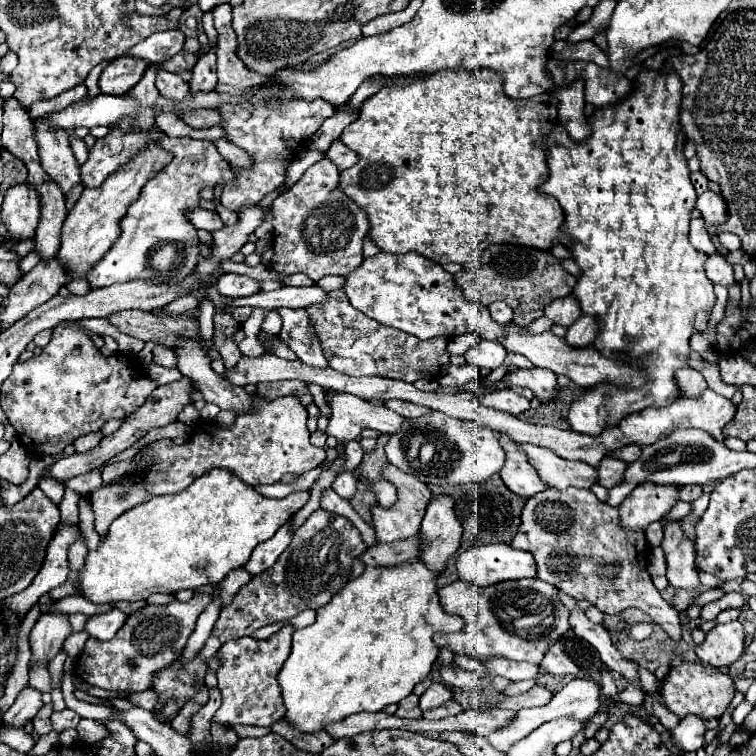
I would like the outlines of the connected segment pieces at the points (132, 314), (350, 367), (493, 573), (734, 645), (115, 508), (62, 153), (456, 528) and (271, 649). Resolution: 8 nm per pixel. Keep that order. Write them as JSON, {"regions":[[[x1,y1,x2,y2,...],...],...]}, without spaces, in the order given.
{"regions":[[[119,311,109,315,109,323,129,337,139,337,143,341,155,339,171,349,175,349,183,333,199,337,199,323,187,321,187,317,155,317,147,311]],[[341,289,329,291,327,299,311,305,307,313,323,345,323,353,329,361,329,367,339,373,355,377,375,375,413,383,423,377,435,379,439,377,441,367,449,365,445,337,421,341,417,337,411,337,409,333,371,321,347,301,347,295]],[[505,543,467,549,457,559,457,573,459,579,471,581,479,587,537,575,533,555]],[[739,621,715,625,707,635,701,645,695,647,697,657,711,665,711,667,729,667,733,661,737,661,745,647,745,633]],[[127,479,115,485,103,485,91,493,91,507,95,513,95,531,107,537,109,525,127,509,145,503,147,493,137,479]],[[37,119,33,121,33,125,35,125,35,141,39,147,41,167,67,195,71,187,81,183,79,165,73,157,67,133,63,129,51,127,45,119]],[[449,495,435,497,421,525,423,545,419,559,427,563,435,573,441,573,447,559,457,551,461,541,461,523,455,515,455,503]],[[283,625,279,633,269,637,267,641,255,641,251,637,241,637,239,641,231,641,221,645,219,657,223,659,223,667,217,671,219,691,221,691,221,707,215,713,213,721,223,725,261,725,269,727,273,721,285,715,285,703,281,695,281,687,277,675,289,657,291,649,291,625]]]}

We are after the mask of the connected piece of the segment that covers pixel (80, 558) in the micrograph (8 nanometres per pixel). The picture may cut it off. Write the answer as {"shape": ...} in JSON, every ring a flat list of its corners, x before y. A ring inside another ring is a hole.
{"shape":[[79,537,69,547,69,567,71,567,71,571,83,569,85,567,85,557,87,557,87,545,85,545,85,539]]}

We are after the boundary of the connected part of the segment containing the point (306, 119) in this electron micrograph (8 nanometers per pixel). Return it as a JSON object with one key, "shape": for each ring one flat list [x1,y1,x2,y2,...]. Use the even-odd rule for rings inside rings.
{"shape":[[271,87,267,91,259,91,255,95,255,103,241,103,241,105,221,105,221,127,227,135,227,141,247,151,251,157,251,169,239,169,233,167,233,181,229,181,223,187,221,203,231,209,239,211,243,205,255,205,259,203,267,193,275,191,279,185,283,185,287,177,287,167,295,159,295,149,291,149,287,143,297,141,299,145,307,147,309,137,313,137,323,121,335,113,335,107,325,99,301,99,291,89,285,87]]}

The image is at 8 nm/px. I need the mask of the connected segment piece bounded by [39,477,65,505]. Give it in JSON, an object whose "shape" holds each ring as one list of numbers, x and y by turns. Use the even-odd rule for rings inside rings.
{"shape":[[47,477,47,481,39,481,39,489,43,489,43,493,47,493,49,499,51,499,55,505,59,505,61,499,63,499,63,495,65,495,65,487,63,487,63,483,59,483,59,481,51,481,49,477]]}

